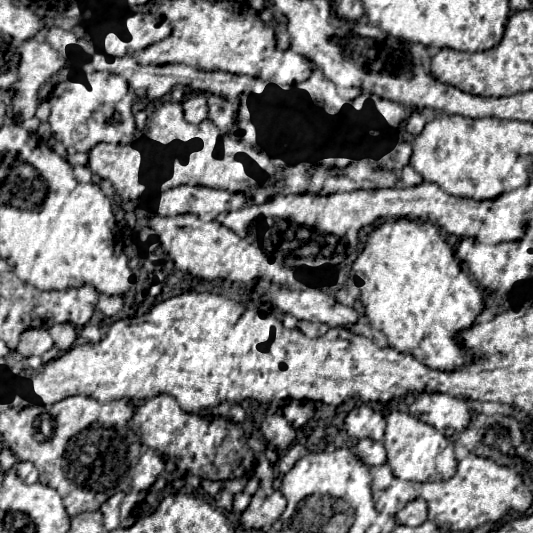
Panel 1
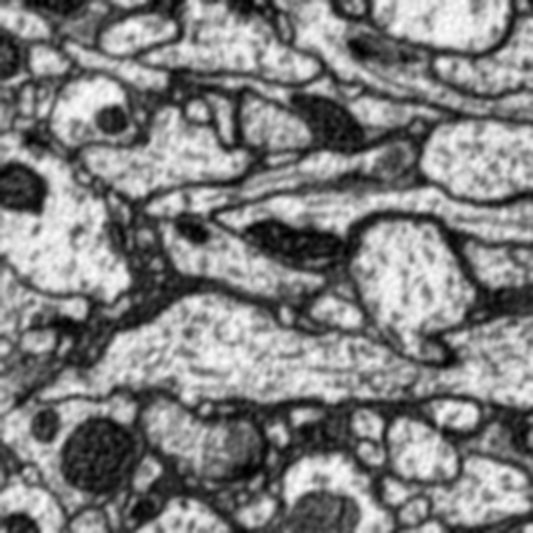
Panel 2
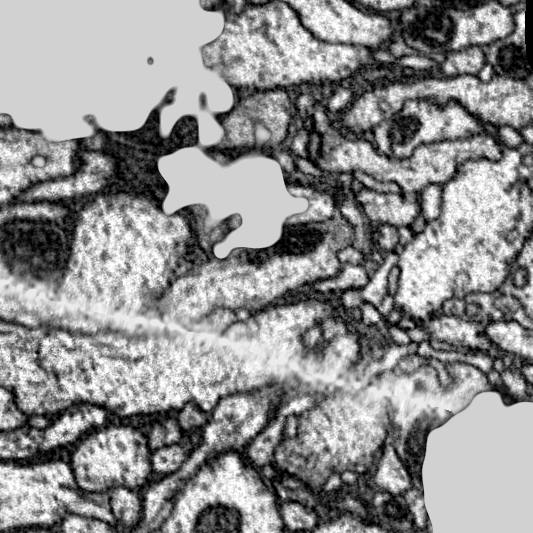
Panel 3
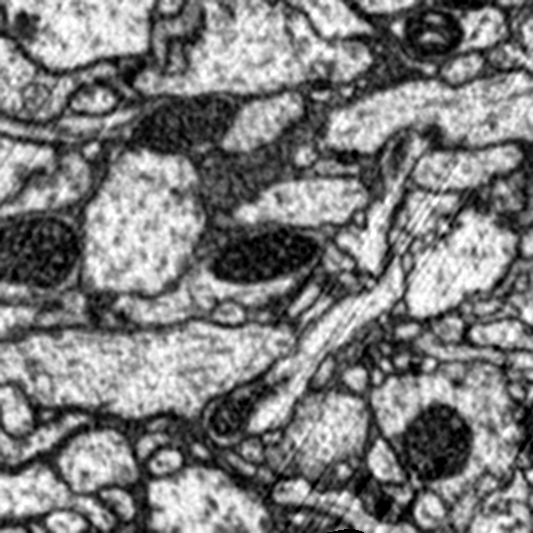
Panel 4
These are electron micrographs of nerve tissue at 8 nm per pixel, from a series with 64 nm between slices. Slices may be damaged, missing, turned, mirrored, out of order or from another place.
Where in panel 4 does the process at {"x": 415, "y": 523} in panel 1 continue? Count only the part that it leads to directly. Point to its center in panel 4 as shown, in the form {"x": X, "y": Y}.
{"x": 119, "y": 501}

